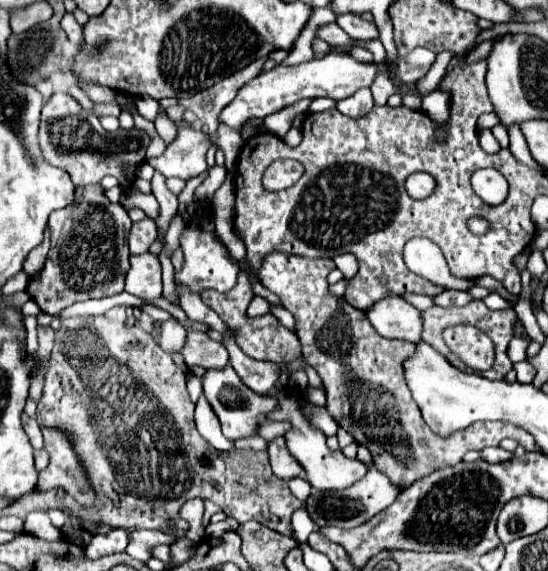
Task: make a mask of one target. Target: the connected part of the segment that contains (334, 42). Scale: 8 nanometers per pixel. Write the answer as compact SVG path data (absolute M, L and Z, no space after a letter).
M336 23L322 27L318 37L328 41L332 47L340 47L340 49L346 49L346 51L350 51L352 45L354 45L354 41L350 41L350 37L346 37L346 33L342 33L342 29Z

